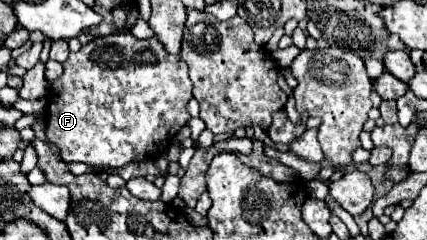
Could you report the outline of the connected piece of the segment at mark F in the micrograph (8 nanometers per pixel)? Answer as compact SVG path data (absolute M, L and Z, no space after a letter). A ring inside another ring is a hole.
M129 32L91 40L79 52L71 52L63 64L63 74L47 90L45 136L59 148L65 162L83 162L97 170L121 168L129 162L159 158L173 136L187 124L187 102L191 100L191 80L185 62L169 54L157 38L139 40Z

